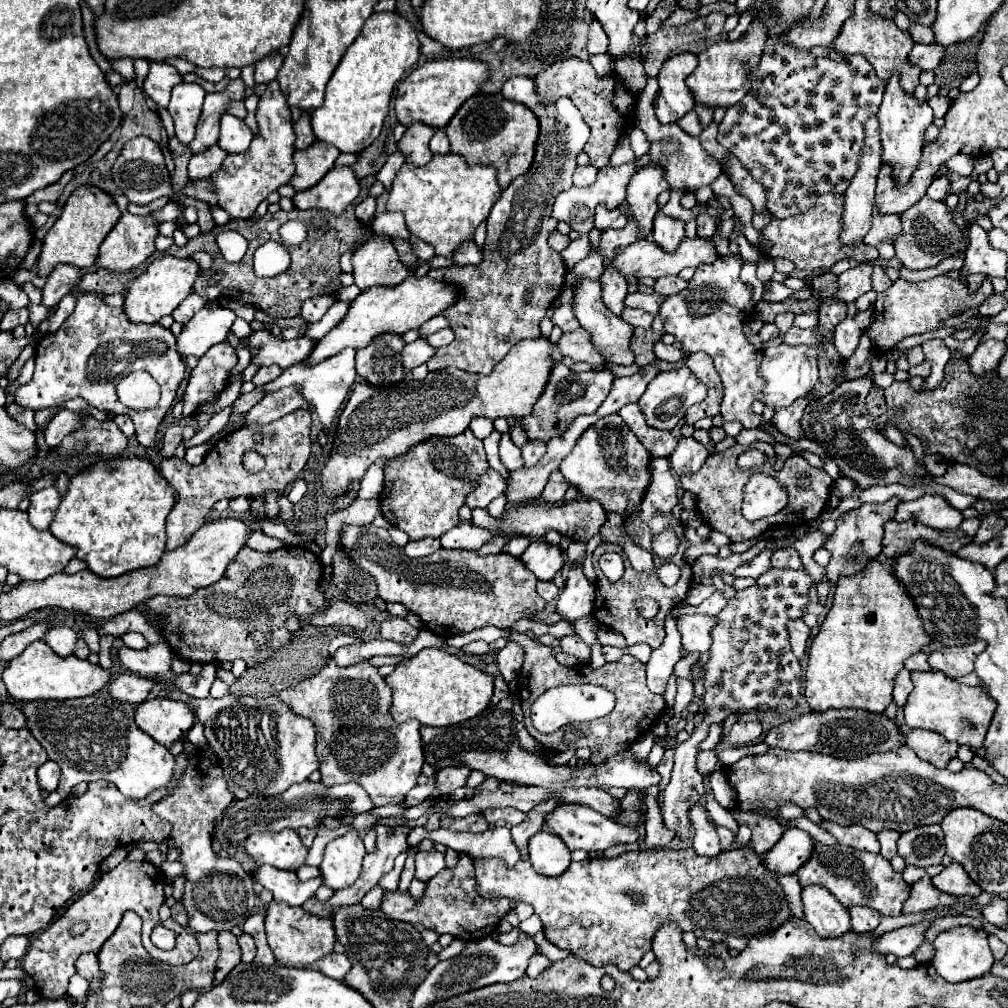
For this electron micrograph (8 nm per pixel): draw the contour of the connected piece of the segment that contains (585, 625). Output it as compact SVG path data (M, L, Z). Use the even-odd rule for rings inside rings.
M591 616L577 620L577 622L573 624L573 630L575 630L577 636L581 636L581 640L583 640L585 644L593 644L593 642L597 640L597 622L595 622Z

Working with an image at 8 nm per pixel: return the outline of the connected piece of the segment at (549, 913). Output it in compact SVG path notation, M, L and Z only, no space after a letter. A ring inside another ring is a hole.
M655 848L625 852L617 858L587 858L583 862L571 862L561 876L541 876L529 862L519 860L511 870L501 860L483 860L475 864L477 892L485 898L509 898L515 902L527 902L535 908L535 914L543 922L543 932L549 942L573 956L583 958L593 966L613 964L619 970L631 970L651 950L653 936L665 922L675 922L683 932L695 932L697 938L713 942L725 942L727 948L745 950L749 940L775 932L781 924L793 918L789 902L777 876L769 872L759 856L751 848L727 850L721 856L699 856L693 848Z

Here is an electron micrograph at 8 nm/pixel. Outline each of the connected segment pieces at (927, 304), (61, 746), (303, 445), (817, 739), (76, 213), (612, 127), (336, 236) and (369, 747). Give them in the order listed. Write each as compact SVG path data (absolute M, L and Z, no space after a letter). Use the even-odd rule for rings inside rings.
M963 274L959 280L939 276L923 282L907 282L899 278L897 282L891 284L891 288L877 294L869 338L877 350L887 352L893 344L897 344L899 340L911 334L925 334L939 328L941 320L949 318L951 314L957 314L965 308L977 308L985 298L987 298L985 292L981 298L977 298L977 294L967 292L967 274Z
M87 696L71 700L35 700L23 704L27 728L47 750L49 760L61 766L57 792L67 798L79 782L107 780L113 782L125 796L145 800L153 790L171 782L175 770L173 754L145 736L133 720L133 706L109 696Z
M297 410L265 426L251 424L251 426L243 426L235 430L233 434L215 442L199 466L189 466L185 460L179 460L179 458L165 458L161 462L161 474L177 492L177 502L167 516L167 550L181 548L193 536L193 532L197 532L203 526L203 520L213 508L213 504L223 498L231 500L237 496L245 496L253 500L257 496L273 492L277 494L281 520L291 524L293 508L289 500L285 498L285 488L295 482L295 478L299 476L299 472L305 468L309 460L309 454L311 454L309 428L311 428L309 410ZM255 434L261 434L261 442L253 440ZM245 450L257 450L265 456L267 466L263 472L249 474L241 466L241 454Z
M825 710L825 712L809 712L795 720L783 722L767 732L765 744L777 746L783 750L813 750L823 752L835 758L861 758L873 752L889 752L901 746L901 734L897 726L885 714L873 714L865 710Z
M95 186L77 188L67 198L61 216L57 218L57 222L51 226L51 230L43 238L41 254L37 258L37 268L39 268L37 276L47 278L49 272L57 264L69 264L69 266L79 266L79 268L93 266L101 240L105 240L105 236L113 230L119 216L121 216L121 212L119 212L115 200L107 192L103 192L101 188L95 188Z
M569 58L541 72L535 78L535 86L537 86L537 94L543 98L545 104L555 102L559 96L569 96L573 100L573 104L583 114L583 120L591 128L591 136L585 146L585 152L589 154L591 164L597 168L607 166L609 156L619 140L619 134L633 126L633 98L621 84L621 80L615 74L599 78L589 62L583 62L579 58Z
M373 176L369 178L363 178L361 180L362 188L359 194L359 198L341 214L341 216L331 216L331 214L323 214L327 218L327 224L321 228L321 230L315 230L313 226L313 218L317 216L313 210L307 210L307 212L299 212L297 208L291 210L291 212L285 212L285 210L279 210L277 214L267 214L263 218L249 218L249 220L229 220L225 226L215 226L211 232L203 232L201 236L197 238L191 238L187 242L187 246L183 248L177 248L177 246L171 246L167 250L167 254L173 254L177 258L187 258L191 256L193 252L197 250L203 250L207 254L213 256L213 268L217 268L217 272L223 272L223 278L217 282L217 284L211 284L211 278L201 274L193 286L193 290L203 296L207 302L211 300L217 300L217 298L231 298L231 300L241 300L245 304L251 304L263 312L267 312L271 318L295 318L301 314L301 304L309 298L317 298L317 296L335 296L337 290L341 288L341 268L339 268L339 258L341 254L345 252L355 252L355 248L361 248L361 244L365 244L367 240L373 238L373 232L367 228L367 224L359 222L355 218L355 206L357 202L361 202L367 194L369 194L369 188L375 182ZM299 218L301 222L305 222L309 226L309 238L305 242L301 242L299 246L287 246L289 254L291 254L291 266L289 270L285 270L281 276L277 278L271 278L271 280L265 280L265 278L257 278L255 272L253 272L253 252L257 250L259 244L267 242L267 240L275 240L275 242L281 242L281 236L279 236L279 228L289 222L289 220L295 220ZM249 226L255 230L255 234L259 234L259 238L255 240L249 240L249 248L247 248L247 254L243 256L241 262L237 264L229 264L223 260L219 248L217 248L217 232L221 230L237 230L241 232L245 238L249 238Z
M333 660L321 668L319 674L305 678L293 688L275 694L253 694L255 698L275 696L285 702L295 714L309 718L317 728L317 758L321 782L335 786L337 782L357 782L369 794L375 806L403 804L405 794L417 784L421 766L425 762L421 750L419 722L407 720L395 724L389 714L369 706L389 706L391 688L377 674L369 662L341 668Z

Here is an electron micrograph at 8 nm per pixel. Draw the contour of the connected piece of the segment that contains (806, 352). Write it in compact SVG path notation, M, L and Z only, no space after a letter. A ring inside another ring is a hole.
M821 336L821 340L817 340L817 344L811 344L811 346L781 344L781 346L771 346L767 350L763 350L763 362L759 366L759 372L767 380L767 384L765 384L759 400L771 408L783 408L783 406L789 406L793 400L805 396L807 392L811 392L819 380L817 358L819 358L819 352L827 344L829 344L829 338Z

